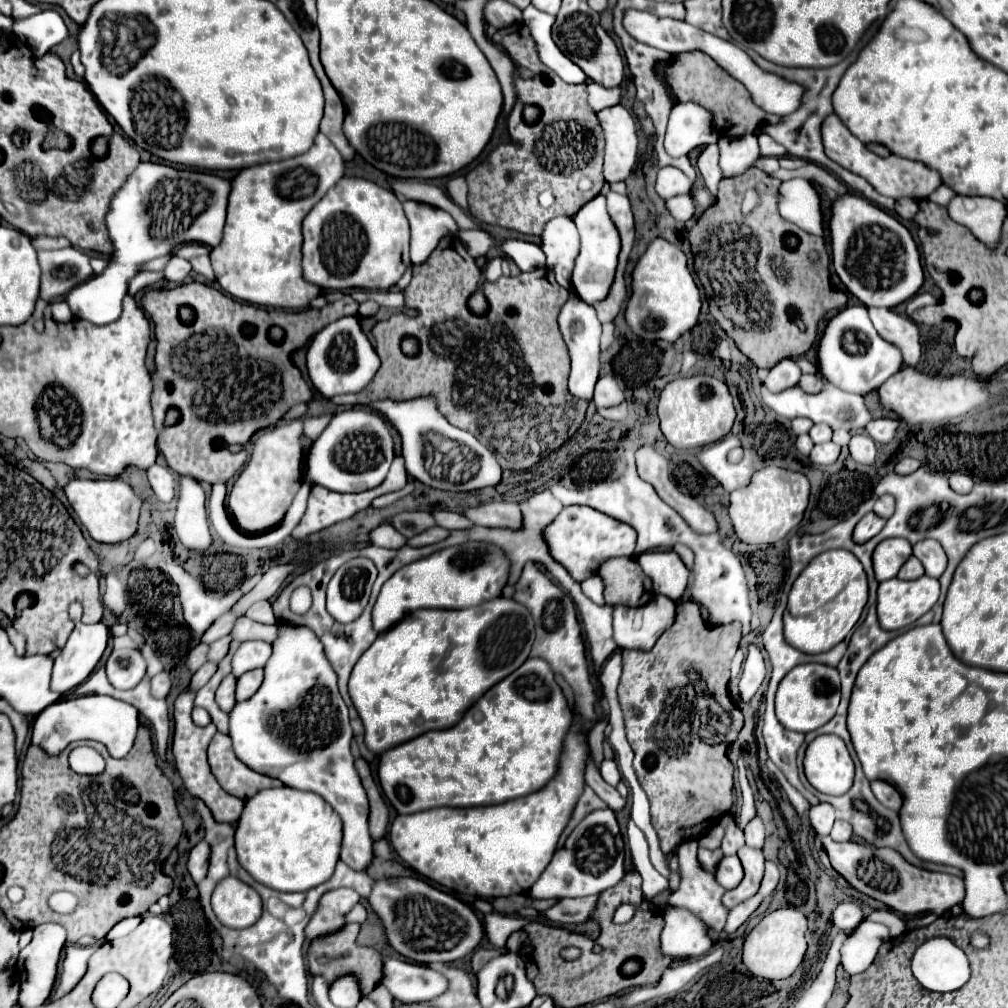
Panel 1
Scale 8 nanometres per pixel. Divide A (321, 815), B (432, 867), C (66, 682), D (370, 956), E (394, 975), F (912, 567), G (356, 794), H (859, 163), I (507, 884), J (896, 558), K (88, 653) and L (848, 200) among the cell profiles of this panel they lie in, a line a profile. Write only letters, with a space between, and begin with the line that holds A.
A
B I
C K
D
E
F
G
H
J
L

